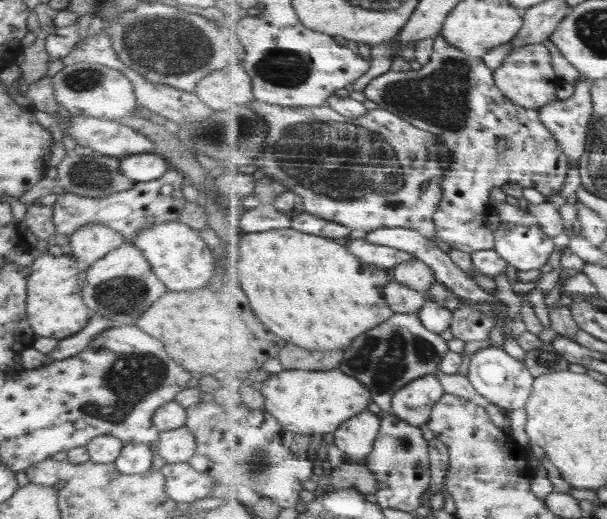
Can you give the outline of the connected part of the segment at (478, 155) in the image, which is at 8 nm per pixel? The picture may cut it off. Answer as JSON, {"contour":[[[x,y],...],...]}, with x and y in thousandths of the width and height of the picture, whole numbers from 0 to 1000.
{"contour":[[[723,66],[718,71],[717,102],[712,110],[710,121],[699,125],[692,135],[677,133],[671,139],[641,135],[614,152],[598,177],[605,191],[623,198],[628,208],[646,212],[647,218],[667,227],[667,233],[679,235],[679,239],[690,245],[690,249],[707,250],[710,256],[718,256],[728,266],[728,272],[733,272],[731,279],[741,285],[740,301],[743,303],[745,312],[741,314],[743,320],[740,329],[733,329],[731,337],[731,387],[725,393],[725,403],[720,407],[717,422],[722,457],[741,470],[745,478],[779,489],[783,484],[814,480],[817,476],[817,447],[802,435],[806,410],[812,407],[809,393],[809,368],[812,368],[815,360],[827,362],[835,355],[855,355],[862,362],[878,362],[898,378],[898,389],[906,389],[908,380],[914,380],[914,376],[926,378],[929,372],[937,333],[941,331],[942,310],[941,304],[937,304],[937,297],[931,295],[929,281],[924,279],[921,270],[918,270],[916,258],[909,254],[909,249],[904,247],[903,241],[896,239],[890,208],[871,210],[852,200],[850,195],[845,195],[843,189],[840,189],[837,181],[829,179],[829,173],[819,164],[817,135],[809,133],[809,129],[799,121],[797,112],[778,108],[769,100],[763,100],[759,92],[743,85],[730,66]]]}

